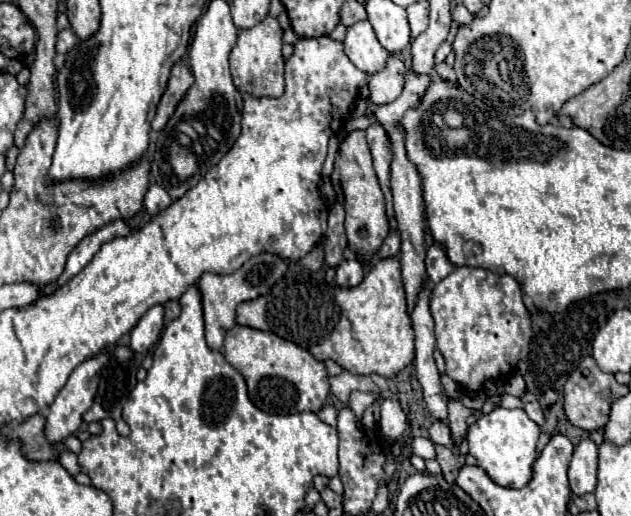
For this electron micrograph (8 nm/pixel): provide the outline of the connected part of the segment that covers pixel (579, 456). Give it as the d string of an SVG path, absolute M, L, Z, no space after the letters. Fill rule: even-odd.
M583 440L569 464L569 484L575 496L585 496L595 490L597 484L597 446L591 440Z

